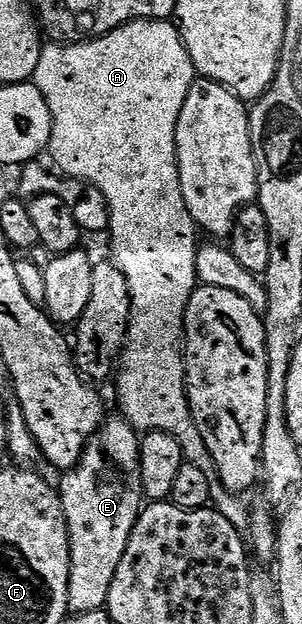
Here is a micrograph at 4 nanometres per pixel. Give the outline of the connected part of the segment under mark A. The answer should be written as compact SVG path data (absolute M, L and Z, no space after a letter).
M136 19L133 23L124 23L115 27L110 33L85 38L83 41L69 41L65 44L52 43L45 46L40 52L40 60L36 66L34 82L37 89L42 93L46 105L50 109L52 118L52 132L48 142L47 154L52 155L56 162L57 172L65 171L69 180L79 181L89 188L95 188L104 199L108 207L108 228L107 237L112 238L112 255L117 267L128 280L128 294L130 296L130 314L126 324L126 342L122 348L122 366L115 372L116 399L120 402L119 414L128 421L137 432L147 433L150 431L164 431L173 435L184 450L184 457L187 462L193 463L203 471L213 470L212 458L202 441L202 435L192 420L192 414L188 408L188 394L184 392L184 357L182 354L182 340L184 337L184 309L188 304L188 298L198 286L195 259L198 248L197 228L188 217L188 210L184 208L182 191L178 181L178 169L176 168L176 126L178 125L178 113L182 113L182 105L186 99L186 93L190 85L196 82L198 76L196 67L190 61L190 57L184 48L184 42L180 40L180 32L176 30L176 24L172 21L162 19Z

